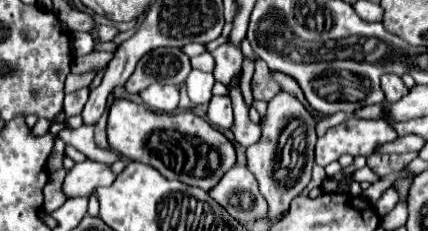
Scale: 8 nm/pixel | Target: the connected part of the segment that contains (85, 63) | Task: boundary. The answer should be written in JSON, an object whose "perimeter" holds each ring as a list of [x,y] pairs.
{"perimeter":[[[98,53],[98,55],[84,55],[74,59],[72,73],[86,73],[86,71],[100,71],[108,61],[112,59],[112,53]]]}

